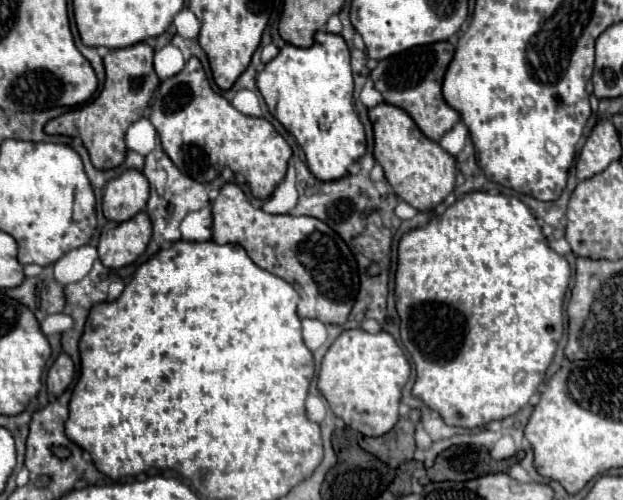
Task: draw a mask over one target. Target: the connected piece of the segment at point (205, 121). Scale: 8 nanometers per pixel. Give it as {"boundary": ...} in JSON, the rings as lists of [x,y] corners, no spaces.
{"boundary":[[[191,58],[173,78],[161,82],[151,102],[149,120],[159,132],[161,146],[173,164],[197,182],[211,182],[223,168],[231,168],[245,176],[255,198],[265,200],[287,174],[287,164],[293,154],[291,146],[277,134],[271,122],[241,114],[229,100],[217,94],[197,58]]]}

